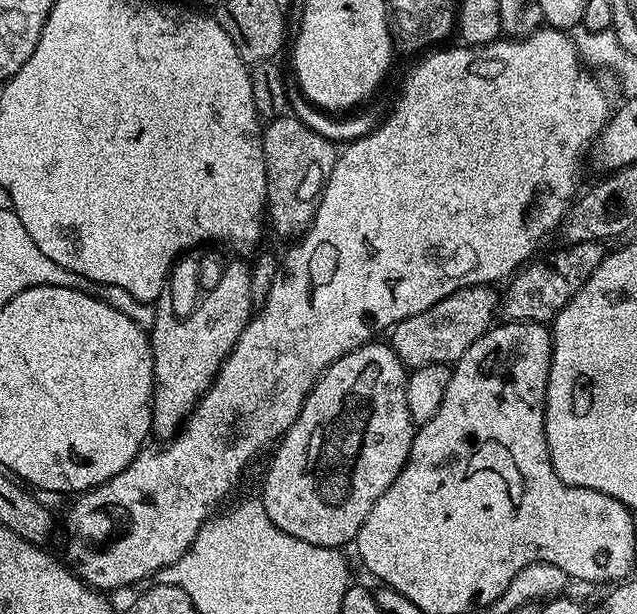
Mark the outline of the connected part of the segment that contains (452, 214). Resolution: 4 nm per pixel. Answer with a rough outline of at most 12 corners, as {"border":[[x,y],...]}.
{"border":[[566,31],[434,49],[171,440],[72,499],[110,592],[347,352],[504,283],[611,117]]}

